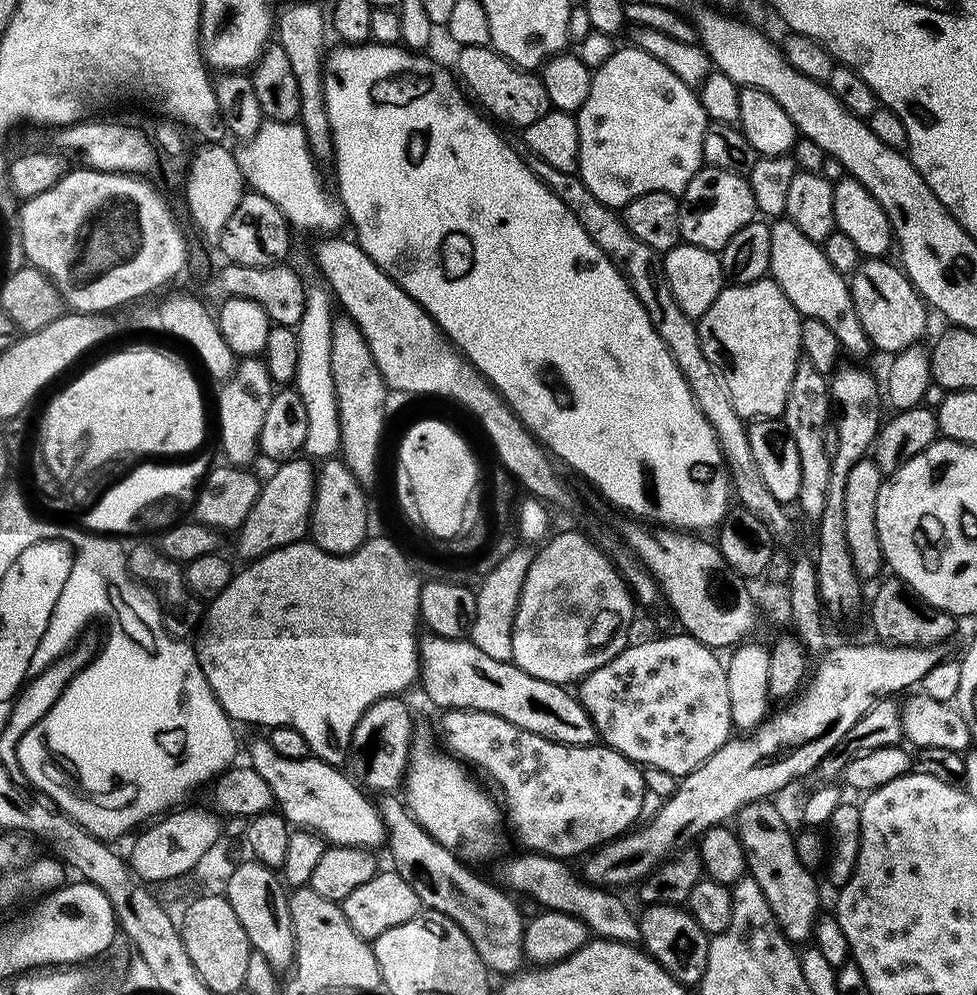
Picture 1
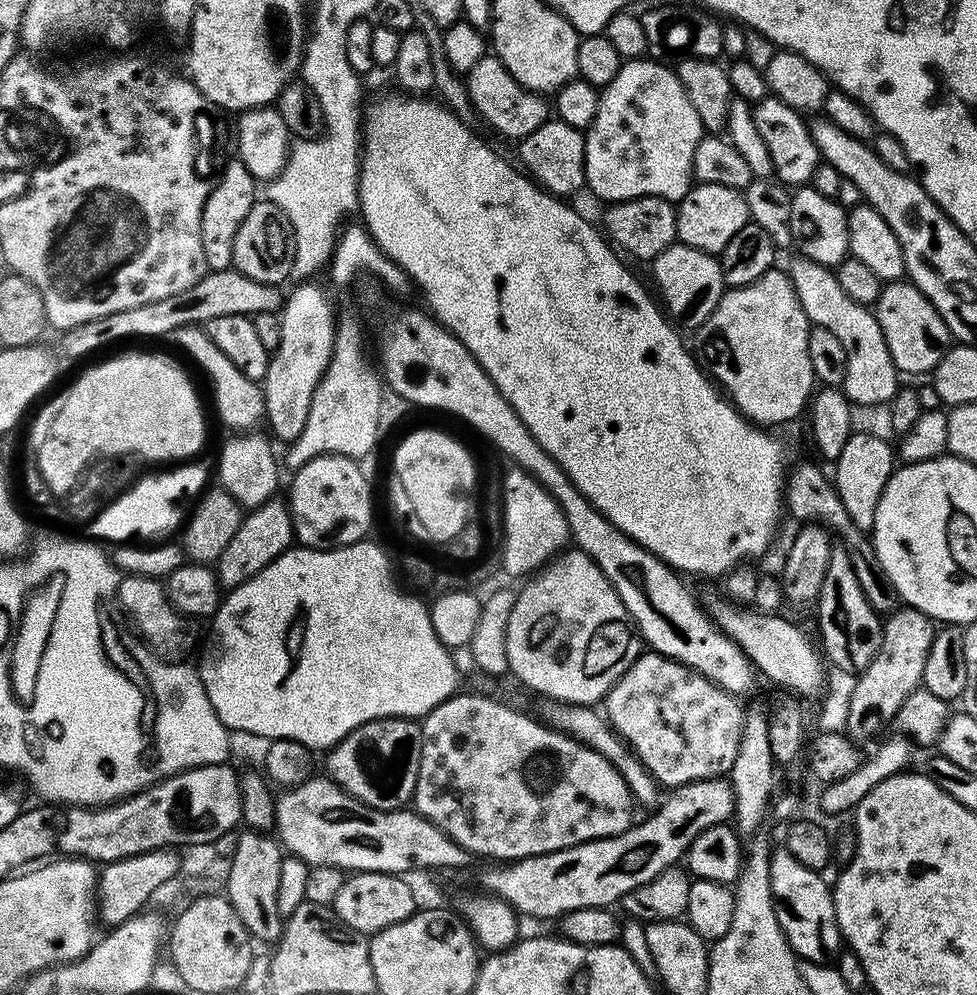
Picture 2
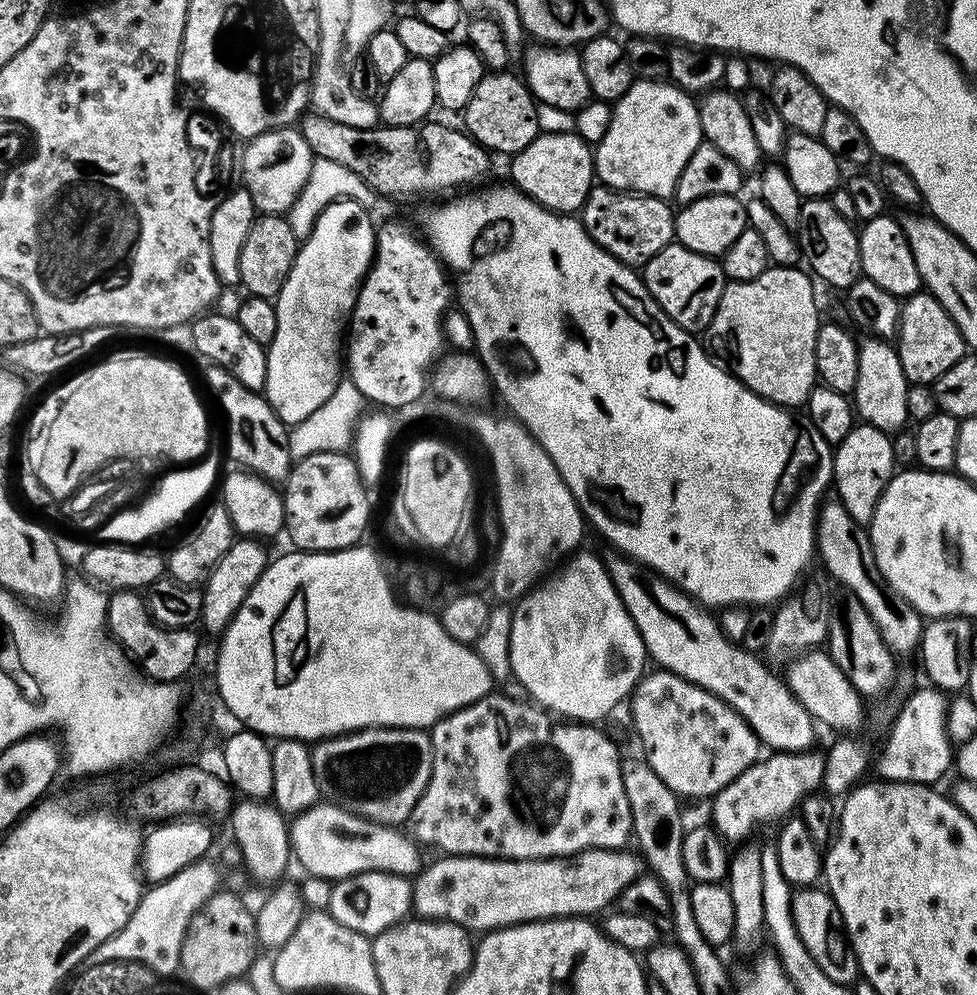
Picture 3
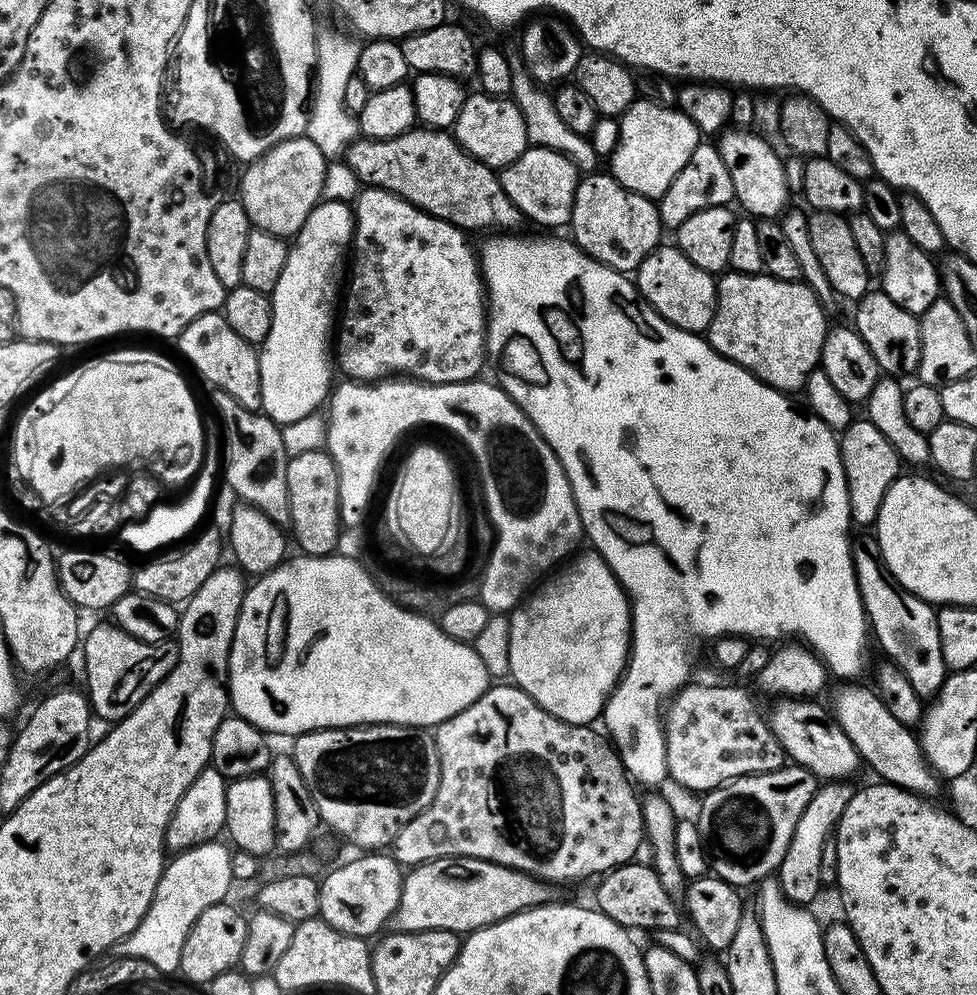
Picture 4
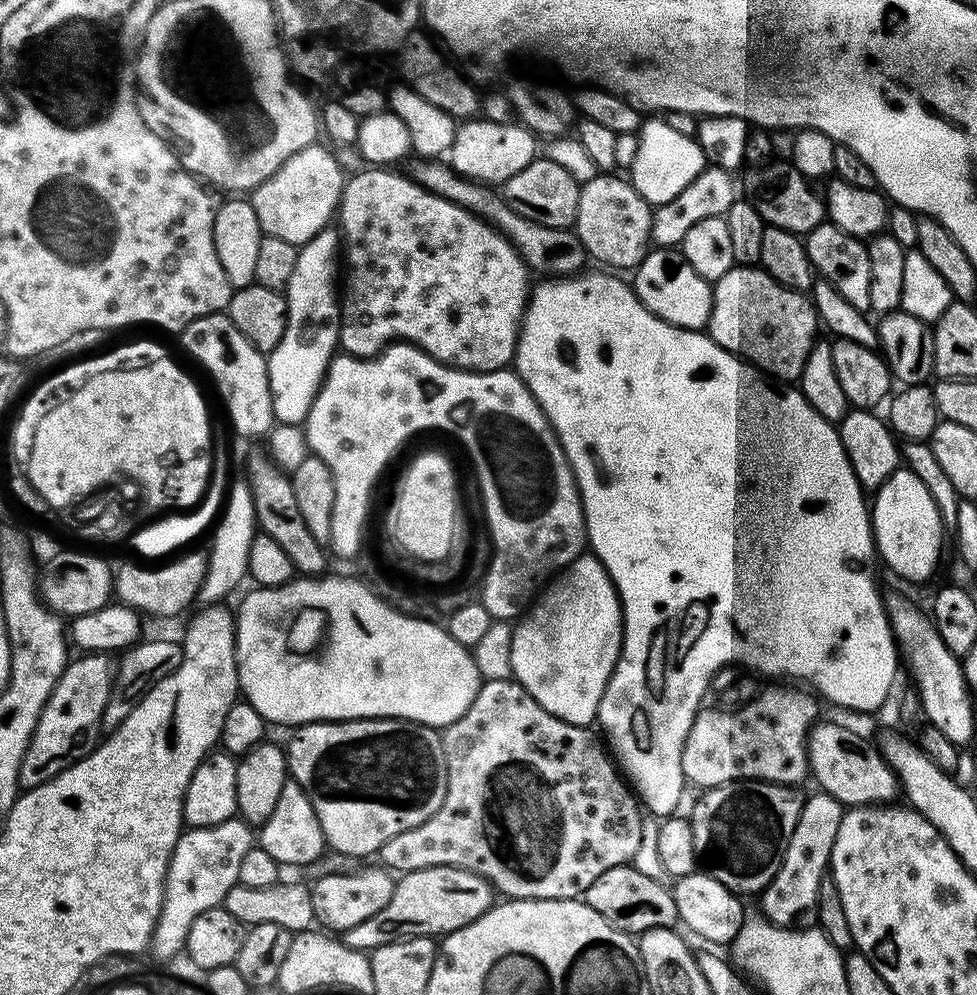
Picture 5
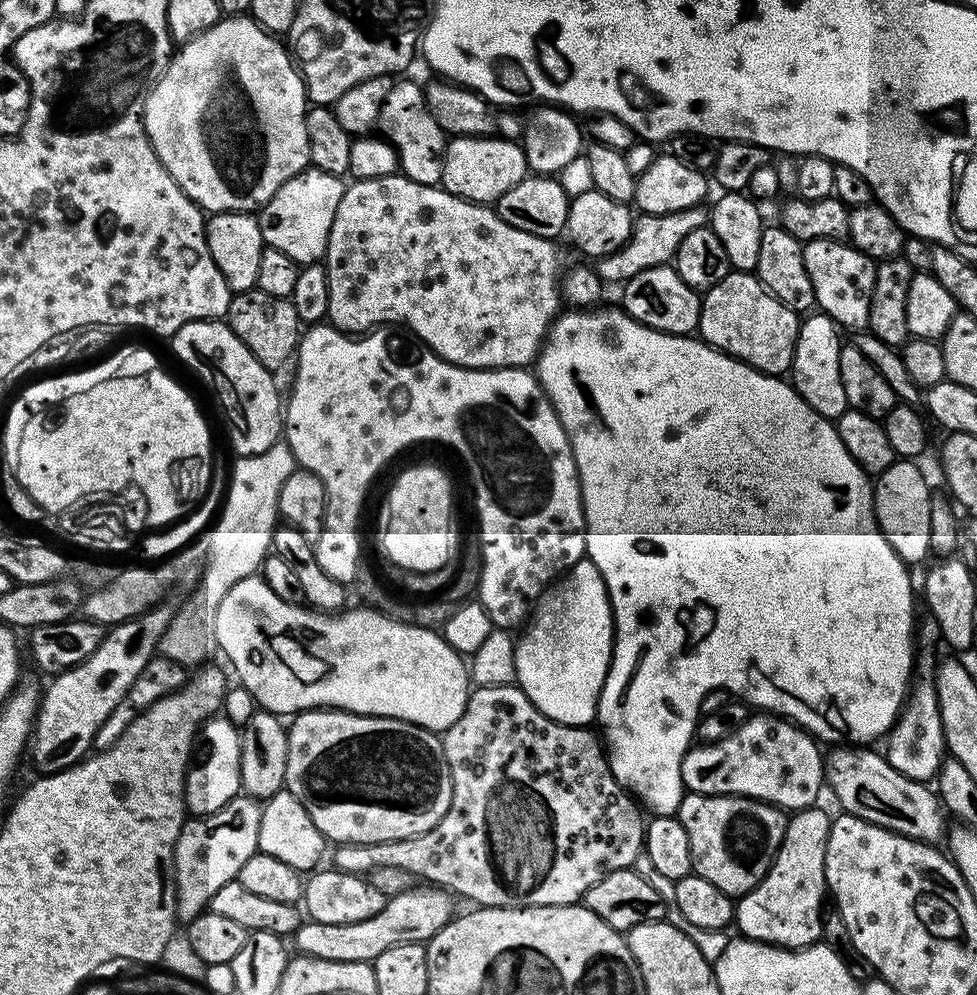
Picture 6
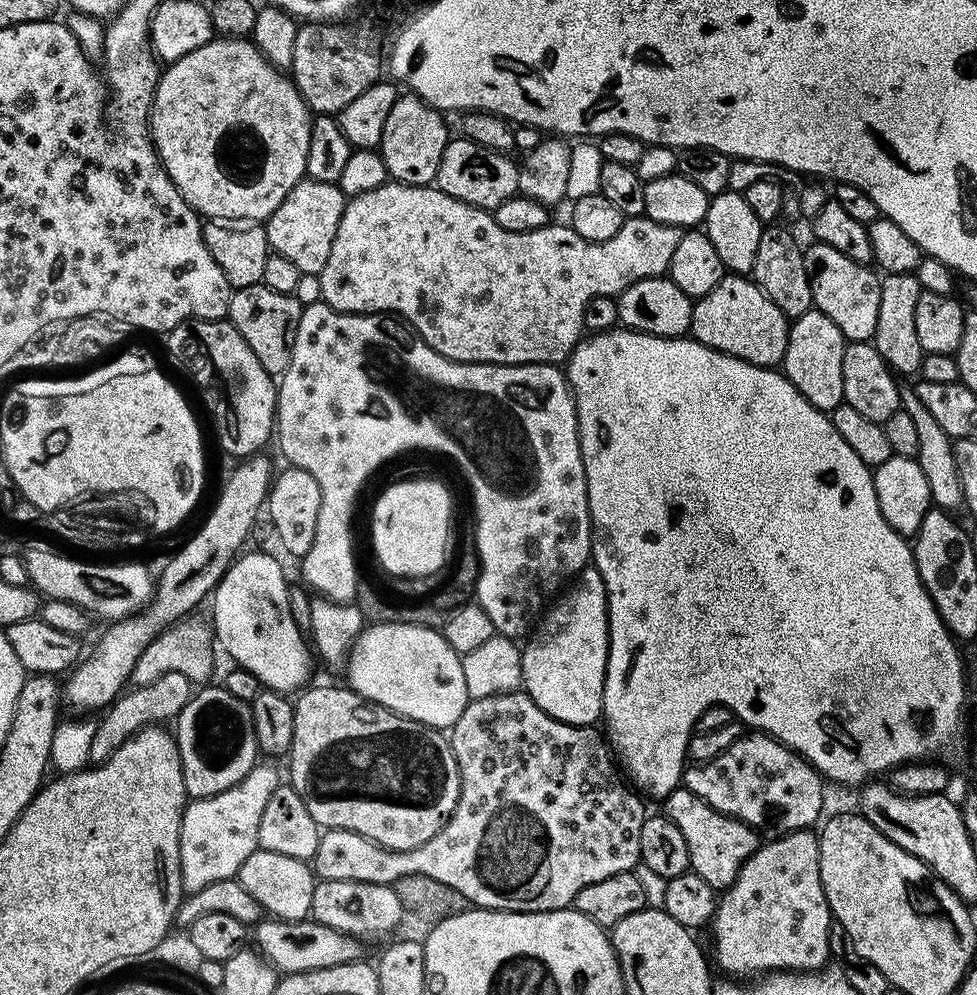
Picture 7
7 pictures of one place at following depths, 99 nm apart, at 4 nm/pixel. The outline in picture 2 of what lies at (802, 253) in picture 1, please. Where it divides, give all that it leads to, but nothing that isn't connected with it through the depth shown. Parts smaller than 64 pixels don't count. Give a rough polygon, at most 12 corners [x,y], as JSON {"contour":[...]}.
{"contour":[[796,258],[798,302],[846,350],[848,399],[887,405],[898,373],[871,307]]}

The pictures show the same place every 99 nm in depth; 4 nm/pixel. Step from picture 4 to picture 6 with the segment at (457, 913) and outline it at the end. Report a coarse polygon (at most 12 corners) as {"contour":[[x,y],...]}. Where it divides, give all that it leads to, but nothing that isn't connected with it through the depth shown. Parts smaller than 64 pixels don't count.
{"contour":[[439,886],[389,895],[362,922],[301,923],[295,951],[366,962],[453,919]]}

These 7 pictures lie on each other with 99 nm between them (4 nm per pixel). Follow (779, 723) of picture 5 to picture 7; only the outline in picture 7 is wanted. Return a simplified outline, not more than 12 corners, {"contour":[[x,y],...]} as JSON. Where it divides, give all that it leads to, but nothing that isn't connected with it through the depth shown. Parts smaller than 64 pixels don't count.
{"contour":[[742,735],[682,784],[761,833],[811,829],[826,787],[773,736]]}

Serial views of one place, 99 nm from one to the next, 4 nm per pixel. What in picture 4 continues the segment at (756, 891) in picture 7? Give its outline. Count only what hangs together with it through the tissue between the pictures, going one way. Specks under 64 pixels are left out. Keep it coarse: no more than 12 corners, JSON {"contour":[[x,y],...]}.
{"contour":[[843,783],[817,787],[780,863],[797,906],[822,892],[819,862],[846,803]]}

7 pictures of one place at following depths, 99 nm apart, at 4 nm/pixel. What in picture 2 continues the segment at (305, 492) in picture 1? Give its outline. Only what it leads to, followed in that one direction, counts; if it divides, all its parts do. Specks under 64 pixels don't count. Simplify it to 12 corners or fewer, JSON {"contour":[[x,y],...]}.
{"contour":[[280,498],[243,517],[214,564],[225,589],[262,571],[293,544]]}

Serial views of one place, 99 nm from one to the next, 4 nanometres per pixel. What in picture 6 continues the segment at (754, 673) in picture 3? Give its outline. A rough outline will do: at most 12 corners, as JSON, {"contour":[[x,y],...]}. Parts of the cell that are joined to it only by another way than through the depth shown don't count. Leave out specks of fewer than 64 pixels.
{"contour":[[868,746],[826,752],[843,811],[915,840],[945,835],[927,783]]}

